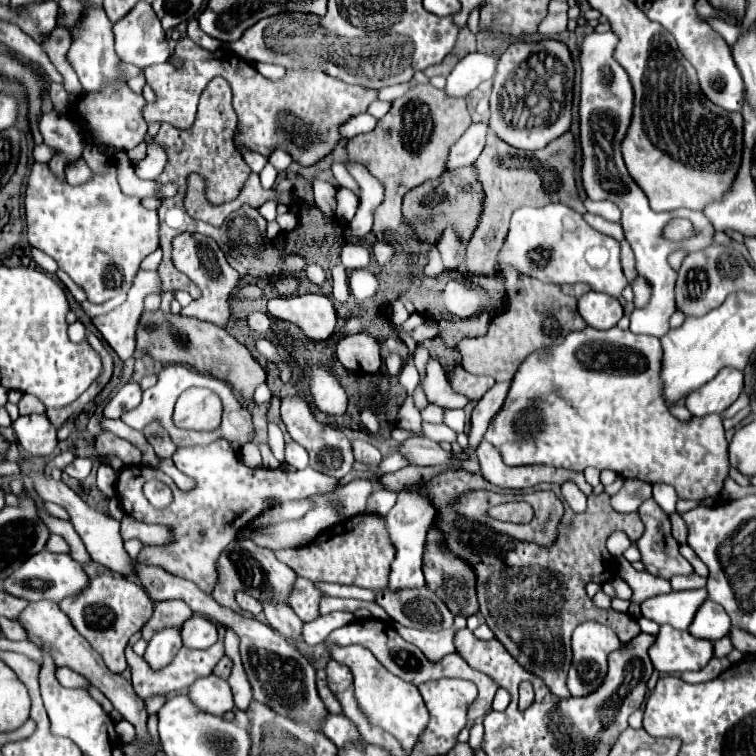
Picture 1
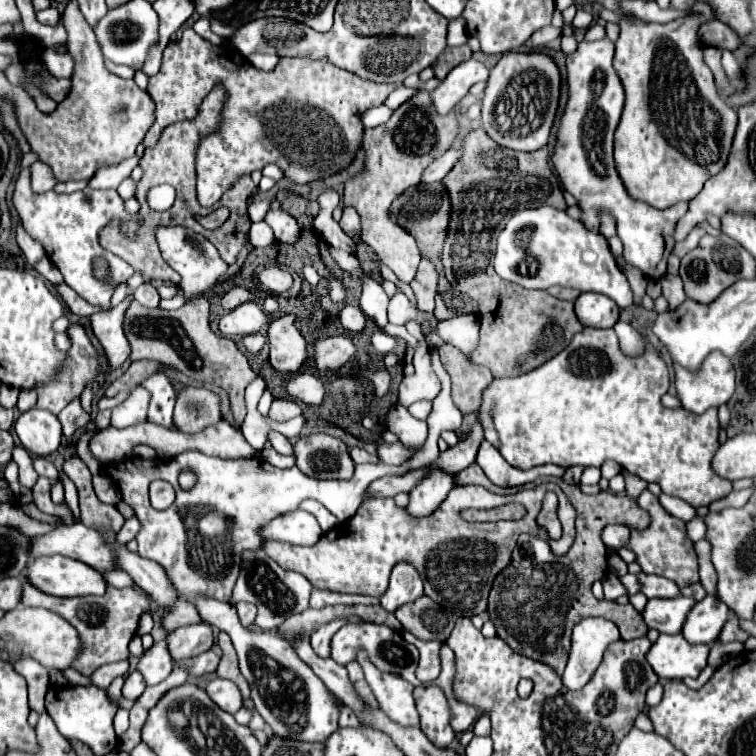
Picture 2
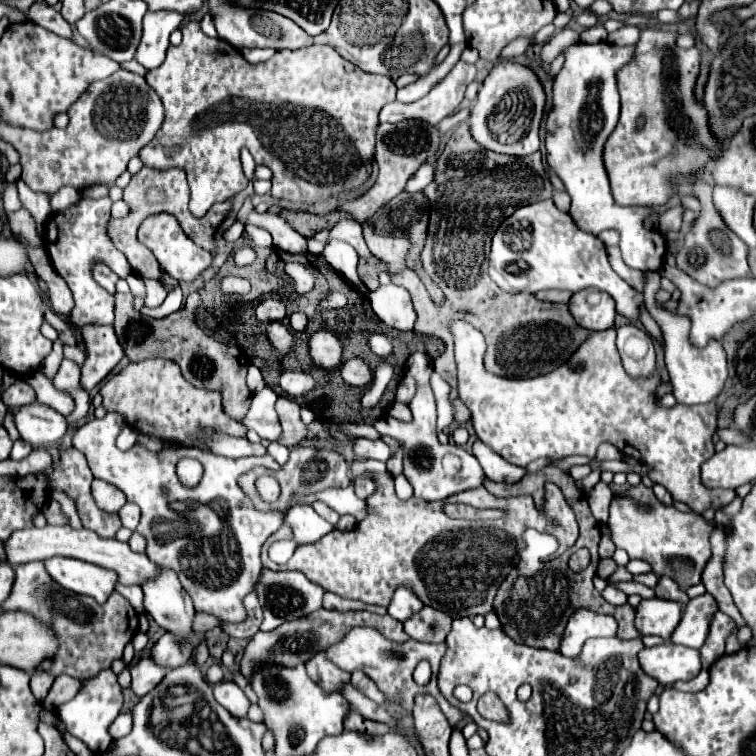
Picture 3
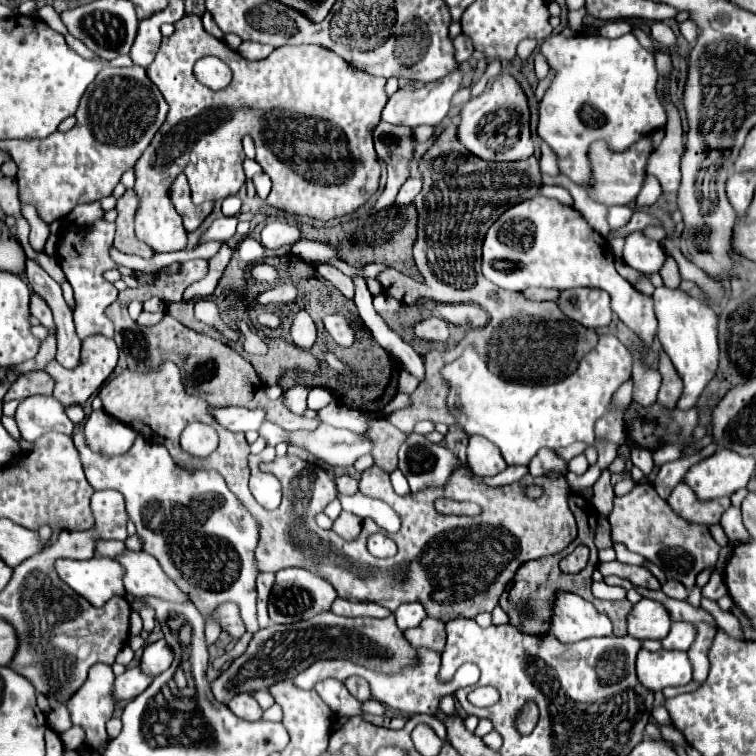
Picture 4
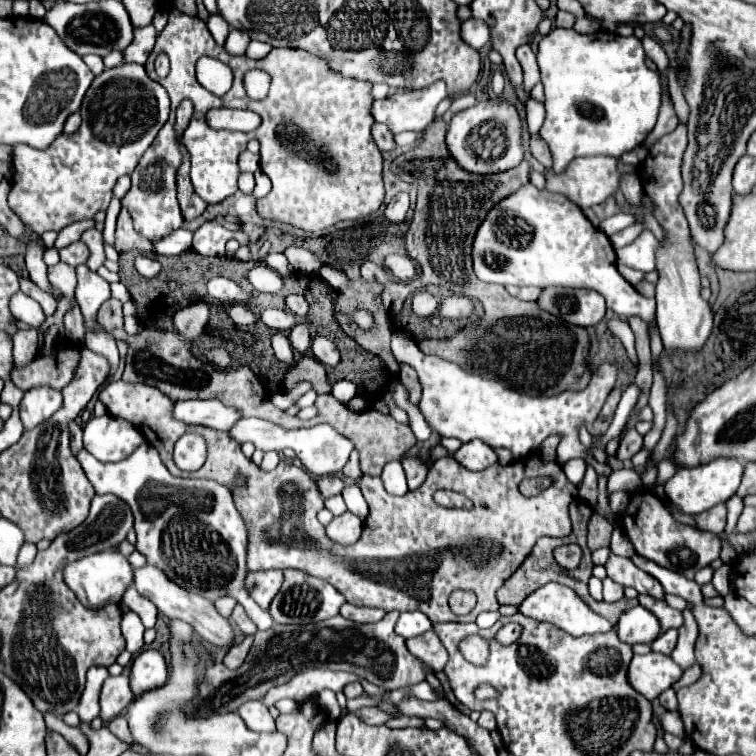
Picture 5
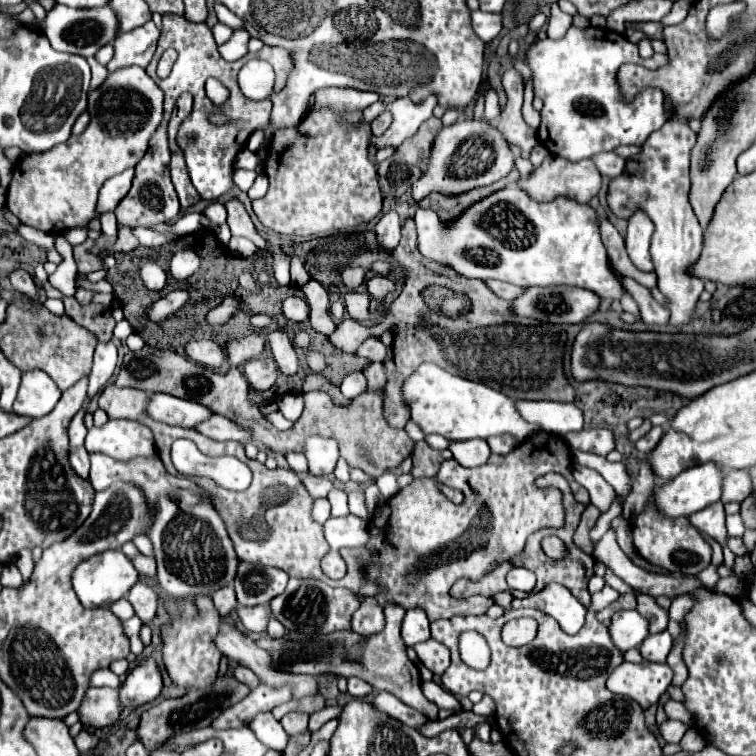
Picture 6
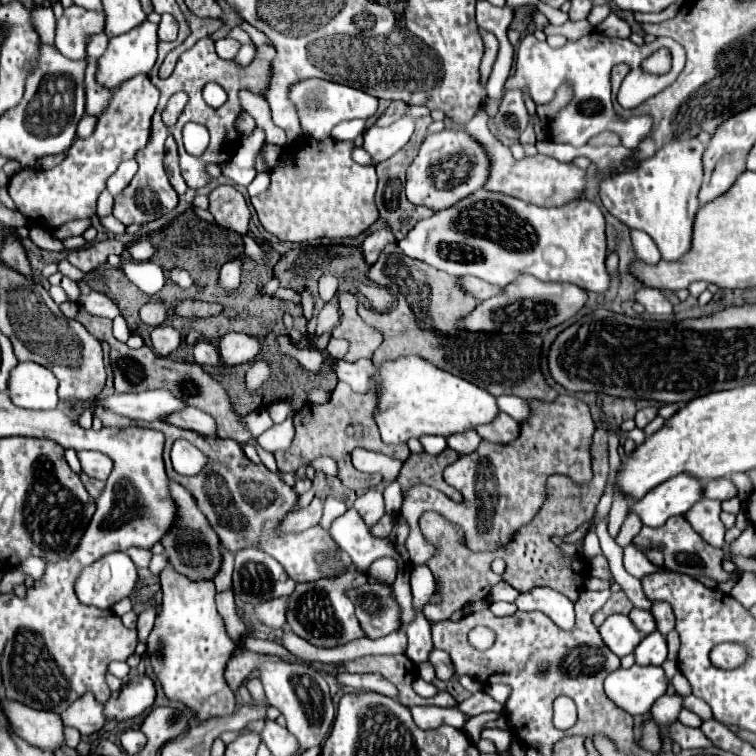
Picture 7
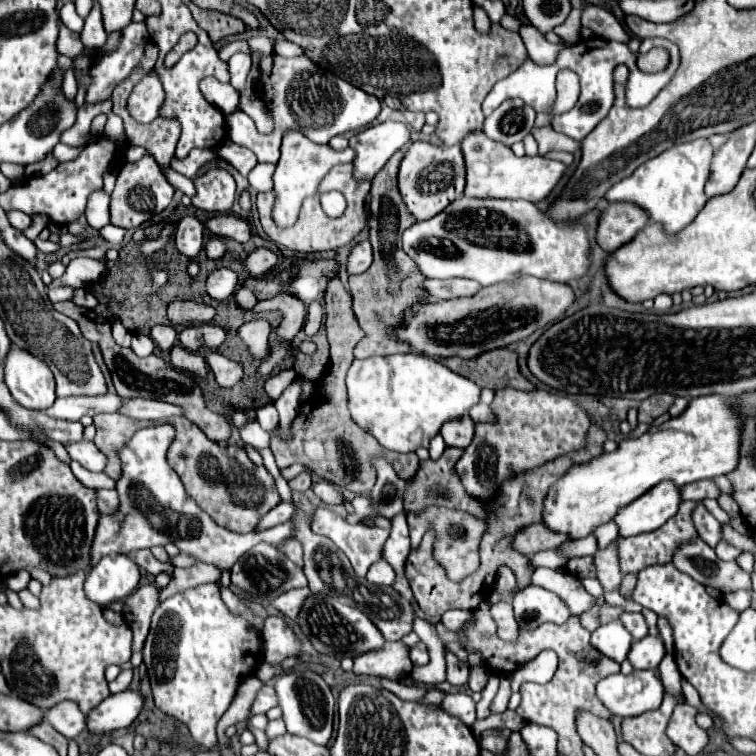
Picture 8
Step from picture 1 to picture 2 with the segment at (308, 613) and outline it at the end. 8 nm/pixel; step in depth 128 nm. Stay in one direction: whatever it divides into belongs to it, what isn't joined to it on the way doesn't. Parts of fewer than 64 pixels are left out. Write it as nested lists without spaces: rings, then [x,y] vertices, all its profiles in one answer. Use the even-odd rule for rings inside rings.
[[[312,590],[310,606],[312,608],[322,608],[322,606],[334,606],[334,604],[378,604],[376,598],[370,596],[354,596],[354,594],[338,594],[330,590]]]

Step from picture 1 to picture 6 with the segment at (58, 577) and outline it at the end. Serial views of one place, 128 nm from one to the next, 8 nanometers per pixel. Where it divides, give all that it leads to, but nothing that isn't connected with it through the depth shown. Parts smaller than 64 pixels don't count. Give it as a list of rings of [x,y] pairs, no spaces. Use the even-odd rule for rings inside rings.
[[[108,550],[84,560],[72,574],[72,586],[84,608],[108,608],[116,600],[128,594],[128,590],[138,582],[138,572],[130,558],[120,550]]]

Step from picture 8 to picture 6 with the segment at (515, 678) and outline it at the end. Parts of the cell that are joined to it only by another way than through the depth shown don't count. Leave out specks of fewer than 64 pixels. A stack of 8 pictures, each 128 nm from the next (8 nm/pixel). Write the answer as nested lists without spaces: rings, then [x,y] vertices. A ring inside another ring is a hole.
[[[484,696],[478,704],[474,704],[474,708],[472,708],[476,714],[494,714],[494,710],[496,710],[496,704],[494,704],[494,700],[490,698],[490,696]]]

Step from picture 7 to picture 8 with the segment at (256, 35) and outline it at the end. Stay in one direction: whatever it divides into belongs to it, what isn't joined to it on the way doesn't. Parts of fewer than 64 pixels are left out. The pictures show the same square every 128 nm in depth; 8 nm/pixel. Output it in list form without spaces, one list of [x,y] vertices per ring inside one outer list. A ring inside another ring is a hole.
[[[276,40],[274,52],[276,52],[276,54],[282,54],[282,56],[300,56],[300,54],[304,54],[298,44],[294,44],[294,42],[284,42],[284,40]]]

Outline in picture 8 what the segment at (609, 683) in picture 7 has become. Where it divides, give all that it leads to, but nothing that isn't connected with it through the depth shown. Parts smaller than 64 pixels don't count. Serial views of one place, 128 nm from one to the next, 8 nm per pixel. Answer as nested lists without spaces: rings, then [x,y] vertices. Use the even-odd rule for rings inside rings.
[[[634,670],[624,676],[614,674],[598,682],[596,696],[618,718],[640,716],[662,704],[662,684],[652,670]]]

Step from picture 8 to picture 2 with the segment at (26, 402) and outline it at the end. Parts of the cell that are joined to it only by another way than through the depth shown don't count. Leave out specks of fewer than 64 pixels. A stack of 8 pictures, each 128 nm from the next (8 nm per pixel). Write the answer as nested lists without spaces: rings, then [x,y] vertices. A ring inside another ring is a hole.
[[[32,408],[18,416],[14,430],[22,446],[36,456],[50,456],[60,448],[62,426],[60,420],[40,408]]]

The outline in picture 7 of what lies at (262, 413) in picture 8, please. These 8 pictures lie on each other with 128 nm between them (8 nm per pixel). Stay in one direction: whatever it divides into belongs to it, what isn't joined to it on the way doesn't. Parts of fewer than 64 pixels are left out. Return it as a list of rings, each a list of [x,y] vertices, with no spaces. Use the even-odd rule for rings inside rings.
[[[274,402],[274,404],[268,408],[268,414],[270,414],[270,418],[274,420],[274,424],[284,422],[290,412],[292,412],[292,408],[290,408],[286,402]]]

